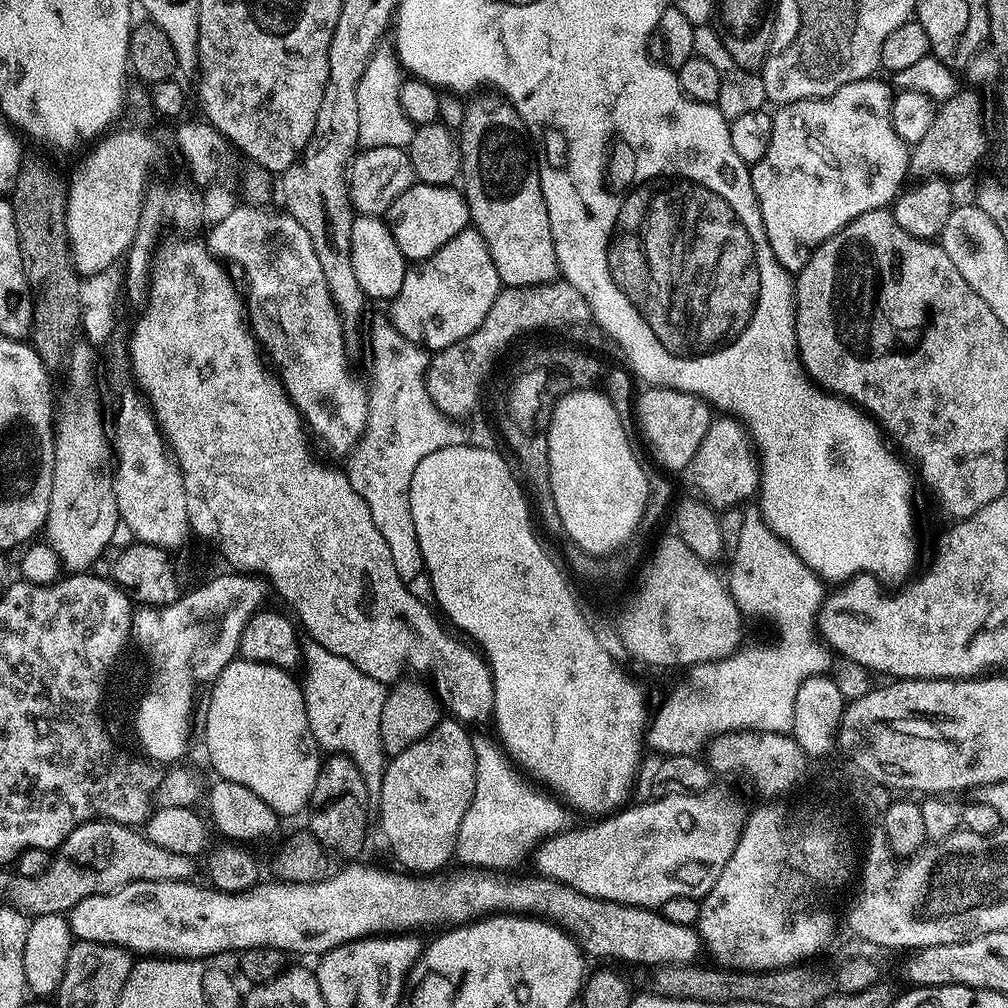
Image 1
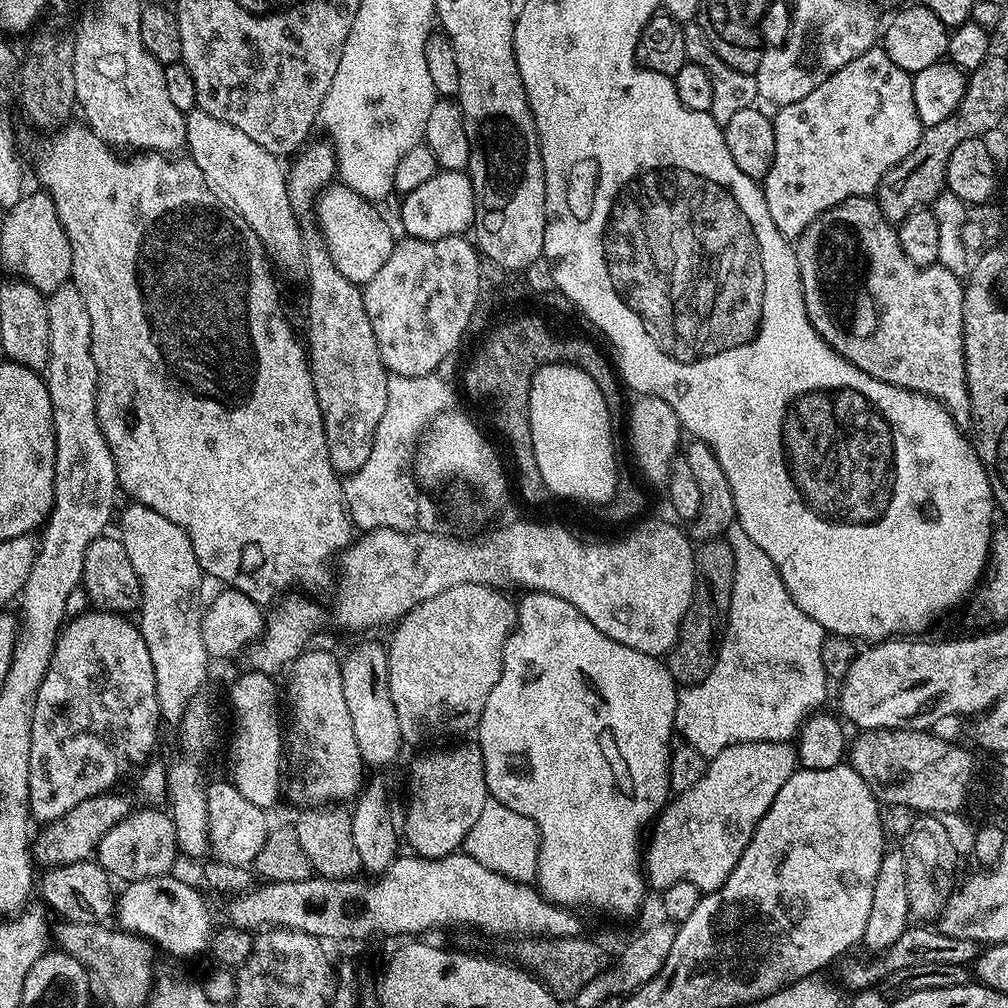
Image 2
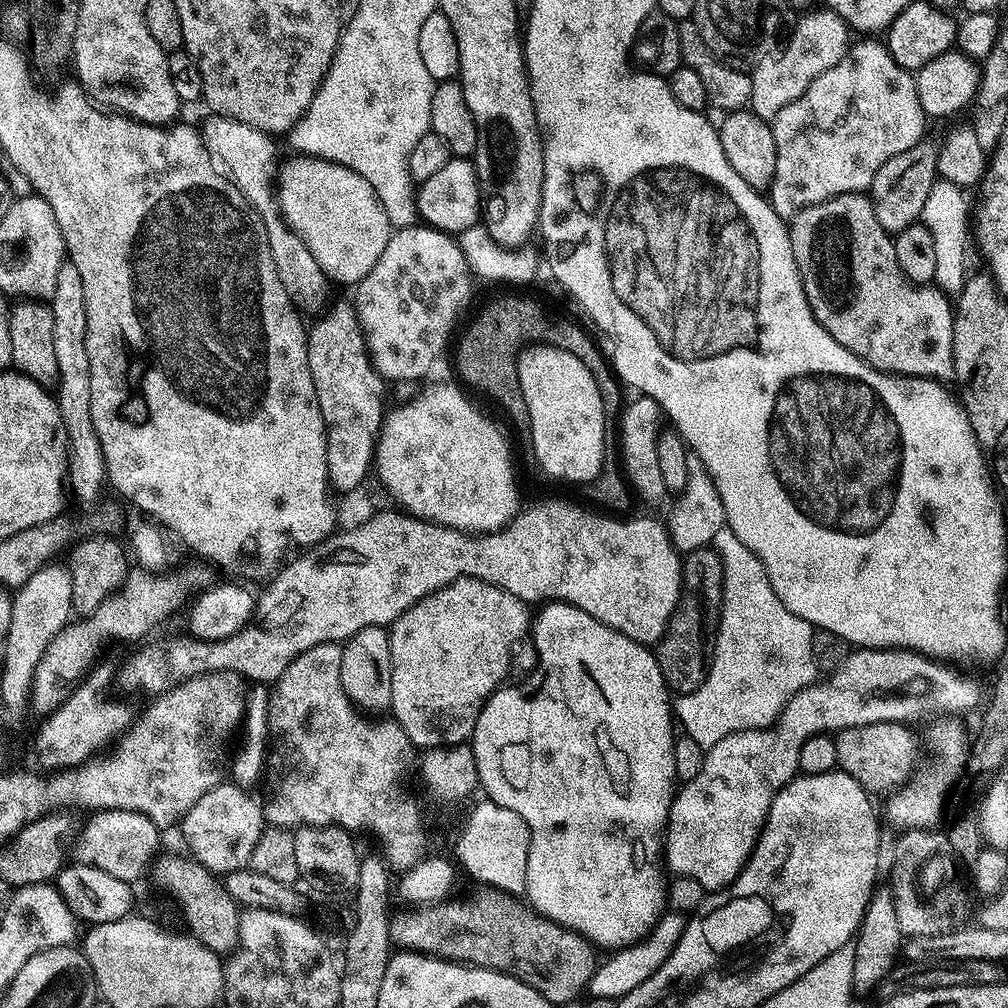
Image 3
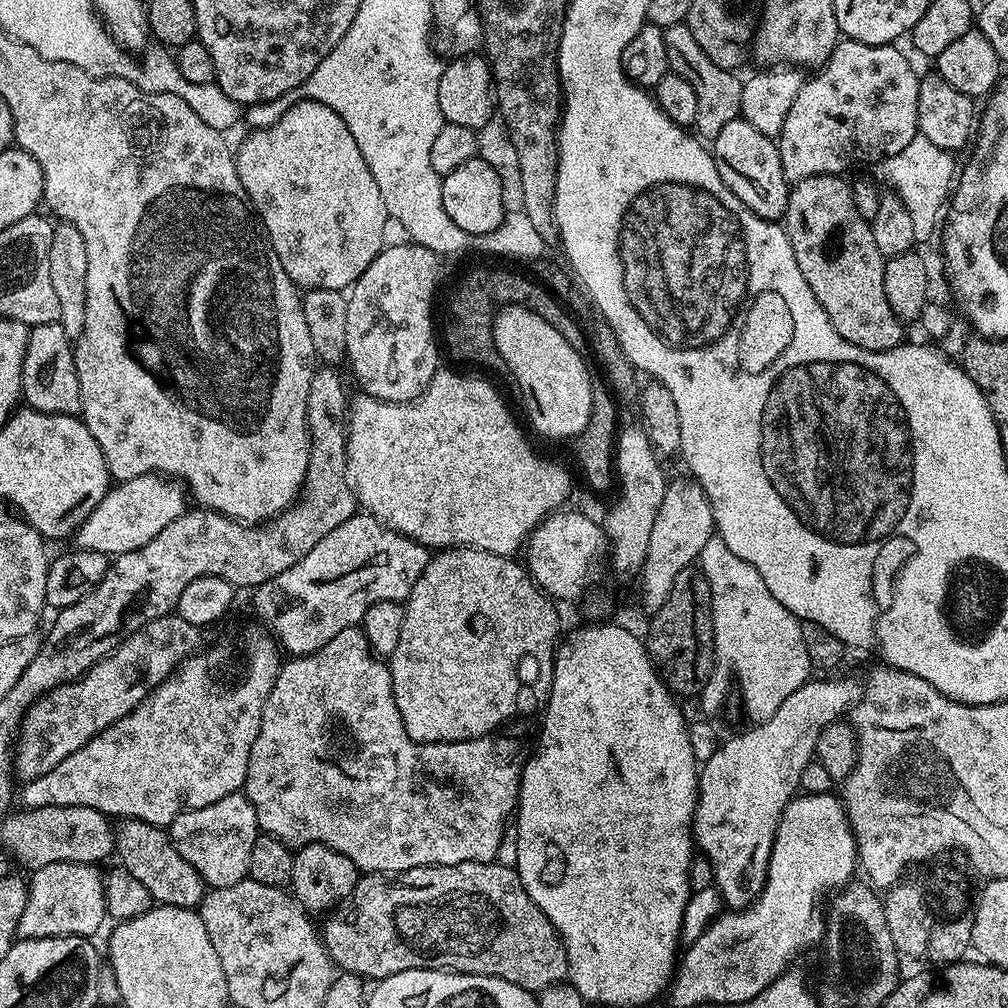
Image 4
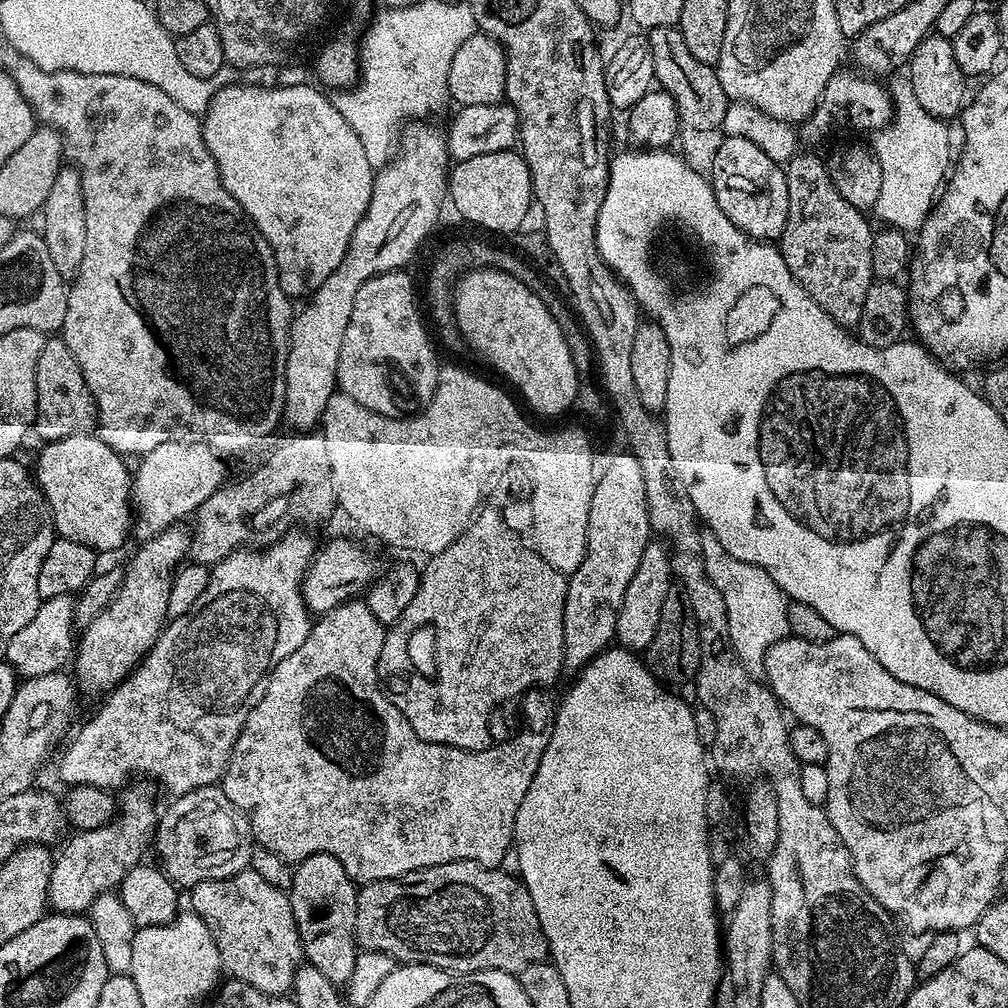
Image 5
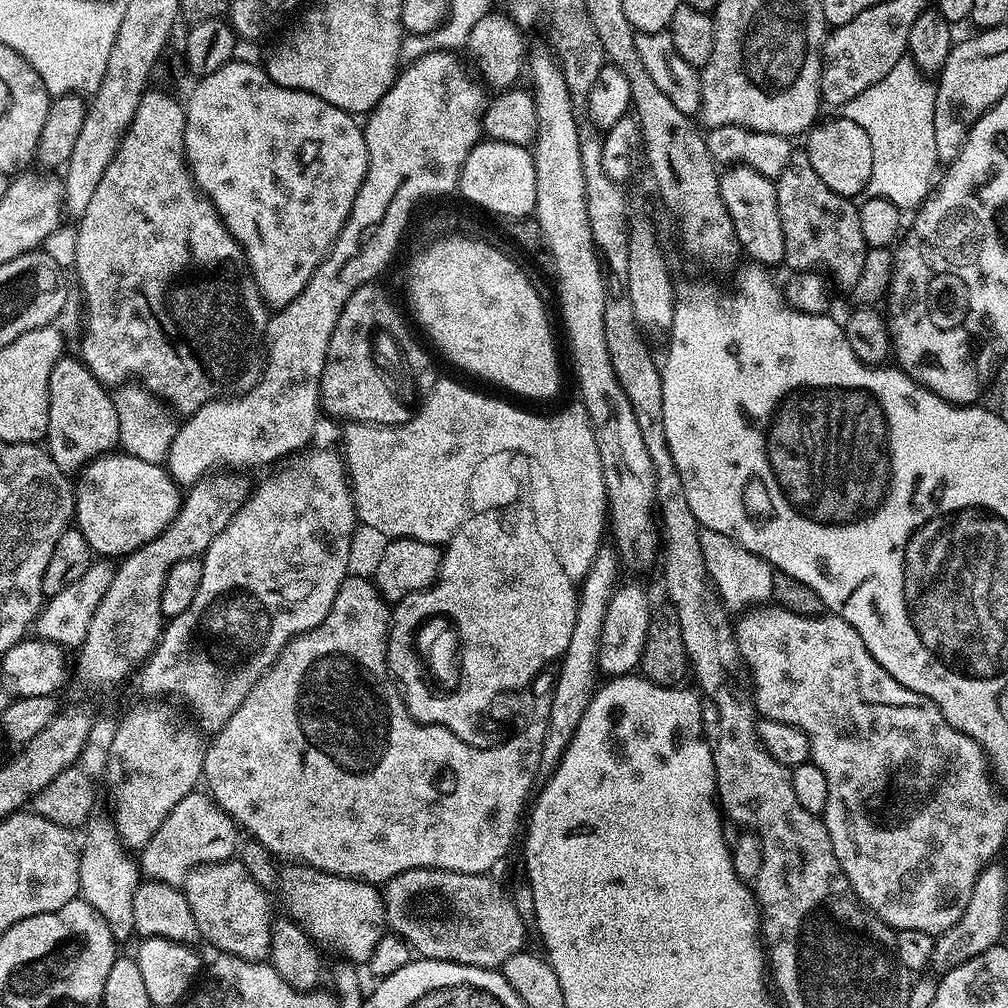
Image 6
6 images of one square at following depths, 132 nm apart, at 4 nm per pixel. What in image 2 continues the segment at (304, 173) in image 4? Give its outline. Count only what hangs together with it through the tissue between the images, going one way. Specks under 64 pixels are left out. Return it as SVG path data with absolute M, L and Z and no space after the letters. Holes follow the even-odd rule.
M339 182L329 187L318 201L318 216L320 212L320 224L324 227L323 239L338 270L342 270L350 282L361 286L368 284L370 278L374 278L374 274L378 274L378 270L385 265L394 243L391 226L376 208L379 207L373 201Z

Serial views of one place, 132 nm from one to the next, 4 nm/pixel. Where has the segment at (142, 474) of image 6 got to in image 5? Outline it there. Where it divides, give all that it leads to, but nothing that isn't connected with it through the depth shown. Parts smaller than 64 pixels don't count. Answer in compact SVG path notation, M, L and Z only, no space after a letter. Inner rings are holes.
M89 434L86 436L75 436L74 438L62 439L62 440L58 440L55 442L48 442L48 443L45 443L43 445L43 447L44 447L44 449L41 450L40 457L38 457L36 460L36 468L34 467L34 479L35 479L36 483L40 485L40 488L43 489L44 496L47 497L47 499L48 499L48 507L51 508L51 510L52 510L52 520L55 521L55 523L56 523L57 537L60 537L60 538L63 538L66 540L73 540L74 542L82 542L82 546L90 546L92 548L93 552L95 552L97 554L103 554L103 552L118 551L119 548L122 547L123 544L127 542L128 536L129 536L129 540L130 540L130 533L133 531L133 528L134 528L134 512L133 512L133 507L132 507L133 477L130 475L130 468L129 468L129 472L128 472L127 466L124 465L125 457L123 455L121 455L121 453L114 451L113 448L110 447L109 444L107 444L107 442L105 440L100 439L99 435L96 435L96 434Z

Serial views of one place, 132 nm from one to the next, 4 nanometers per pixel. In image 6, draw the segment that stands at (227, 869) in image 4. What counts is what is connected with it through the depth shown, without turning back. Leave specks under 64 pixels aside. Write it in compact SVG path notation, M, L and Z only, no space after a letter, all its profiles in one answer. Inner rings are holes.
M200 790L191 792L182 798L182 802L178 802L178 806L174 806L174 810L170 810L162 826L158 827L158 832L138 852L139 871L149 880L183 885L186 874L199 864L220 864L233 859L242 840L239 835L236 821L211 795Z

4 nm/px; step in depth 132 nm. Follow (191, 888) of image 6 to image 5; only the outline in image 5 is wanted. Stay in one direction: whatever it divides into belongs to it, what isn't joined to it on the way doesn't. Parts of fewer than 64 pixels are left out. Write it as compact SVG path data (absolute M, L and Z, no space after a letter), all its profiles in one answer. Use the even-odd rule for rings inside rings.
M251 866L221 880L198 882L190 889L191 911L202 918L216 940L220 967L231 979L241 980L267 996L284 996L302 963L298 926L285 889L270 886Z

